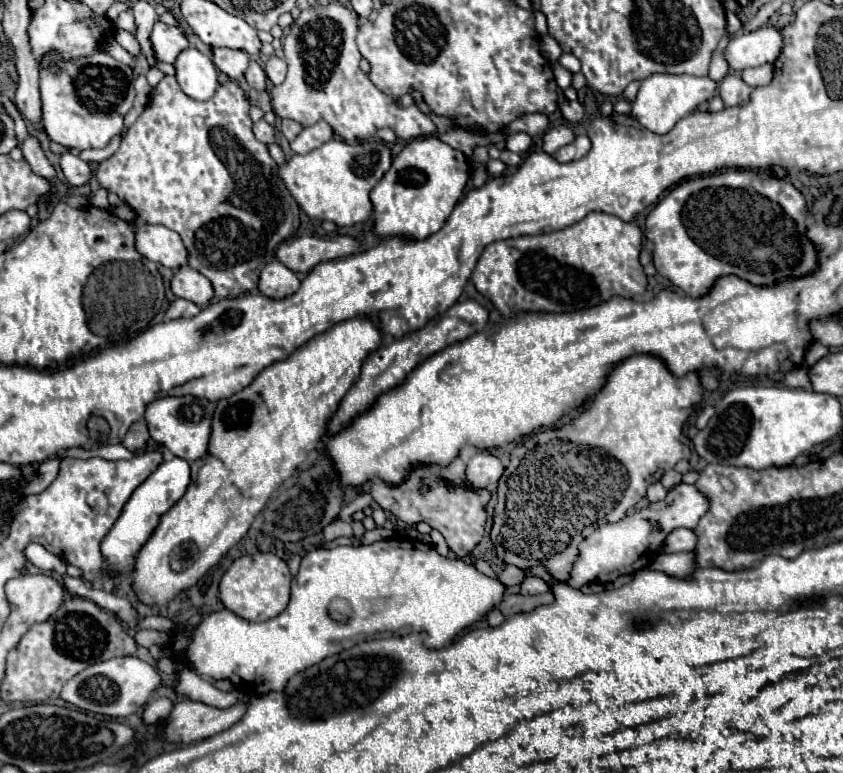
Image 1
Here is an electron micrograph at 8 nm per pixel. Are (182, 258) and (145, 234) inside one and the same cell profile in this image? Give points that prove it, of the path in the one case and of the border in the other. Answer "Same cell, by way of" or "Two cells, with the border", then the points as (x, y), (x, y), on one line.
Same cell, by way of (147, 245)

